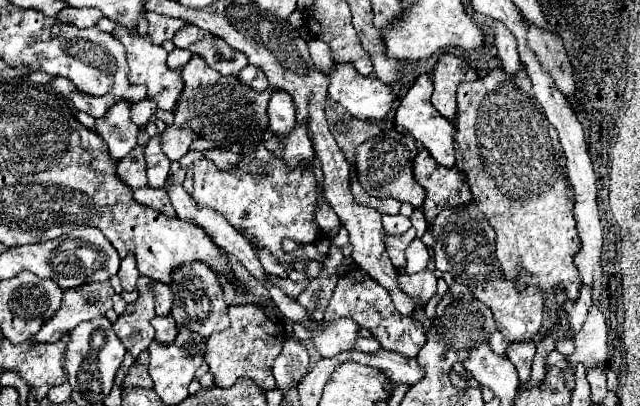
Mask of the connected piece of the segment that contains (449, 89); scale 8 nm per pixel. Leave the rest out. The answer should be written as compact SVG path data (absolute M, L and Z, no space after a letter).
M441 54L433 68L435 92L433 92L431 102L437 108L437 112L441 112L445 118L453 120L455 110L457 110L457 102L455 102L457 86L461 82L475 80L475 78L477 78L477 74L467 62L463 62L461 58L457 58L453 54Z

